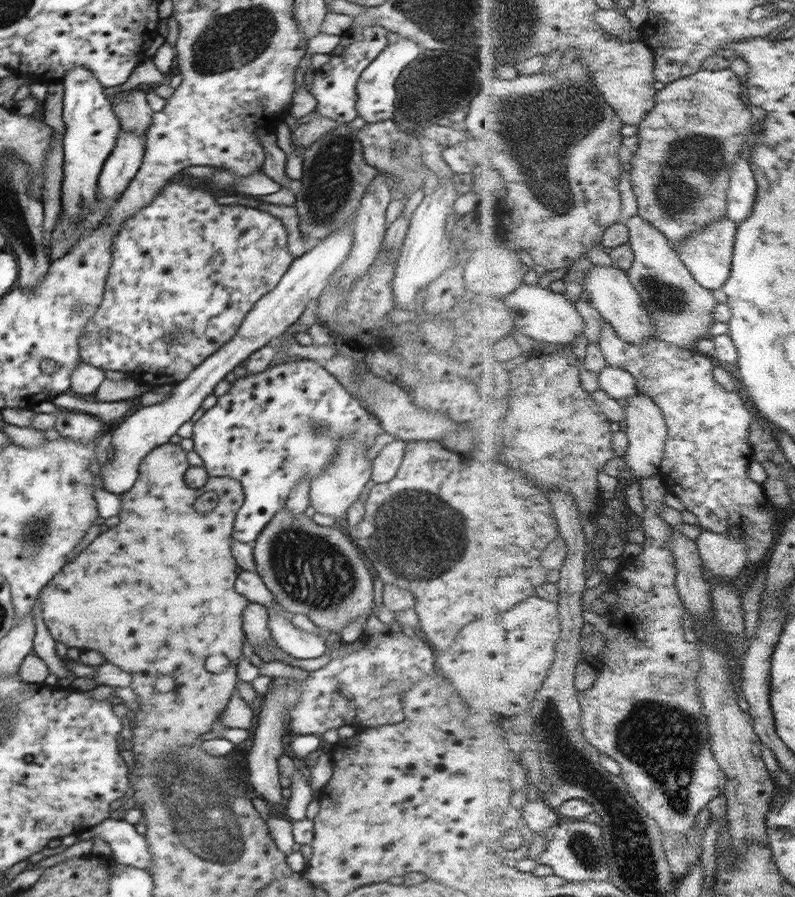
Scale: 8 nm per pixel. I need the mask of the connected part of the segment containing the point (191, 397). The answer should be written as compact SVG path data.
M354 219L348 220L341 230L335 231L322 241L317 241L315 245L310 245L303 256L295 259L277 286L248 311L236 334L194 368L186 379L173 385L172 395L168 399L140 408L112 430L111 445L114 455L108 459L104 470L101 471L104 490L123 494L132 488L138 478L140 462L152 449L168 443L182 424L194 419L204 398L213 394L216 384L224 380L230 371L244 364L252 353L266 346L272 339L283 336L286 329L298 321L304 309L319 300L319 295L328 285L328 279L343 265L350 253L353 222Z

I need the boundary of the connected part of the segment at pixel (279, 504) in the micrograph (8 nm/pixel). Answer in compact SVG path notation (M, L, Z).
M302 359L280 364L230 385L230 389L217 398L216 404L194 421L191 439L208 476L234 478L244 487L244 502L235 516L232 536L233 540L254 545L260 532L284 507L292 487L296 487L302 479L312 482L318 473L328 467L338 453L342 437L352 437L370 448L376 436L384 431L384 426L360 404L358 397L354 397L316 361Z

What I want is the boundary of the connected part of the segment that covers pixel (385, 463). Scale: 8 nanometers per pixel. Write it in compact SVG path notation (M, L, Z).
M396 439L387 444L372 463L372 480L375 483L388 482L397 472L404 456L406 441Z

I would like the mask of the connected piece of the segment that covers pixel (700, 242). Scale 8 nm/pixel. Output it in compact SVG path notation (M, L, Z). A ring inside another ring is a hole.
M725 217L724 220L714 220L712 225L708 225L704 231L693 235L682 247L678 248L682 261L705 288L719 293L732 278L738 234L739 225L736 220Z

